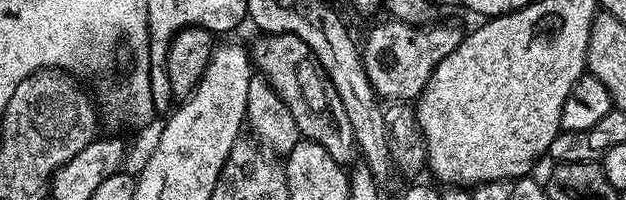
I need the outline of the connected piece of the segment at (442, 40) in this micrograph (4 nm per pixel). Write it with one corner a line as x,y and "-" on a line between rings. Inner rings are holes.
385,20
378,22
366,34
366,44
361,47
363,68
379,99
387,103
413,103
422,95
436,64
444,60
462,43
464,30
450,22
435,21
433,24
412,24

